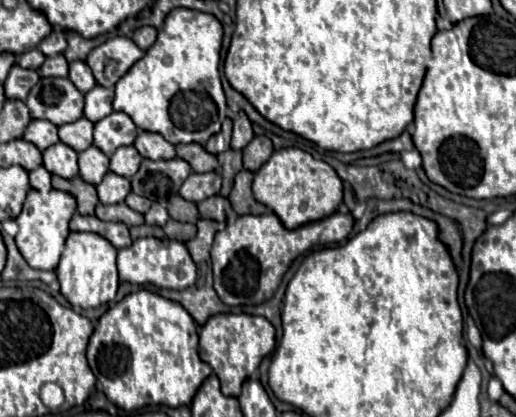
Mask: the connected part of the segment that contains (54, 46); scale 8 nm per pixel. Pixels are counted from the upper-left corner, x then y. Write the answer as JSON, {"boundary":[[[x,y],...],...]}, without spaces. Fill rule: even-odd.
{"boundary":[[[54,29],[54,31],[40,43],[38,49],[40,49],[46,57],[54,57],[54,55],[64,53],[64,49],[66,49],[66,35],[64,35],[64,31]]]}

